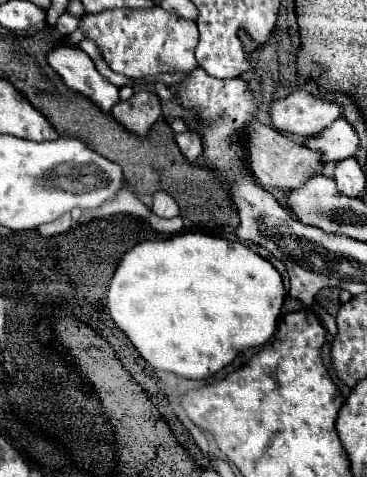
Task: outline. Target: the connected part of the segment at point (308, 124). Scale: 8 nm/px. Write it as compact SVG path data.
M304 89L292 91L284 99L272 101L268 109L270 125L276 131L302 137L316 135L338 117L342 117L342 107L338 103L322 101Z

